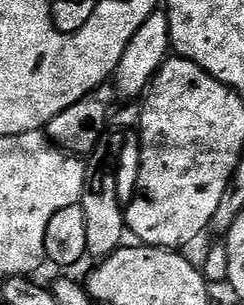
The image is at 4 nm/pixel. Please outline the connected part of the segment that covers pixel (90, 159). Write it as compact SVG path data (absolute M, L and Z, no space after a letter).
M125 102L120 105L109 117L109 124L103 130L95 150L89 153L85 160L85 181L83 182L83 194L81 195L80 206L87 221L87 253L90 257L94 256L94 261L100 262L105 257L116 252L122 247L124 236L127 236L127 225L125 213L123 211L123 200L121 204L121 188L117 185L117 163L121 160L121 151L125 148L125 135L129 131L138 127L141 119L141 109L136 103Z

